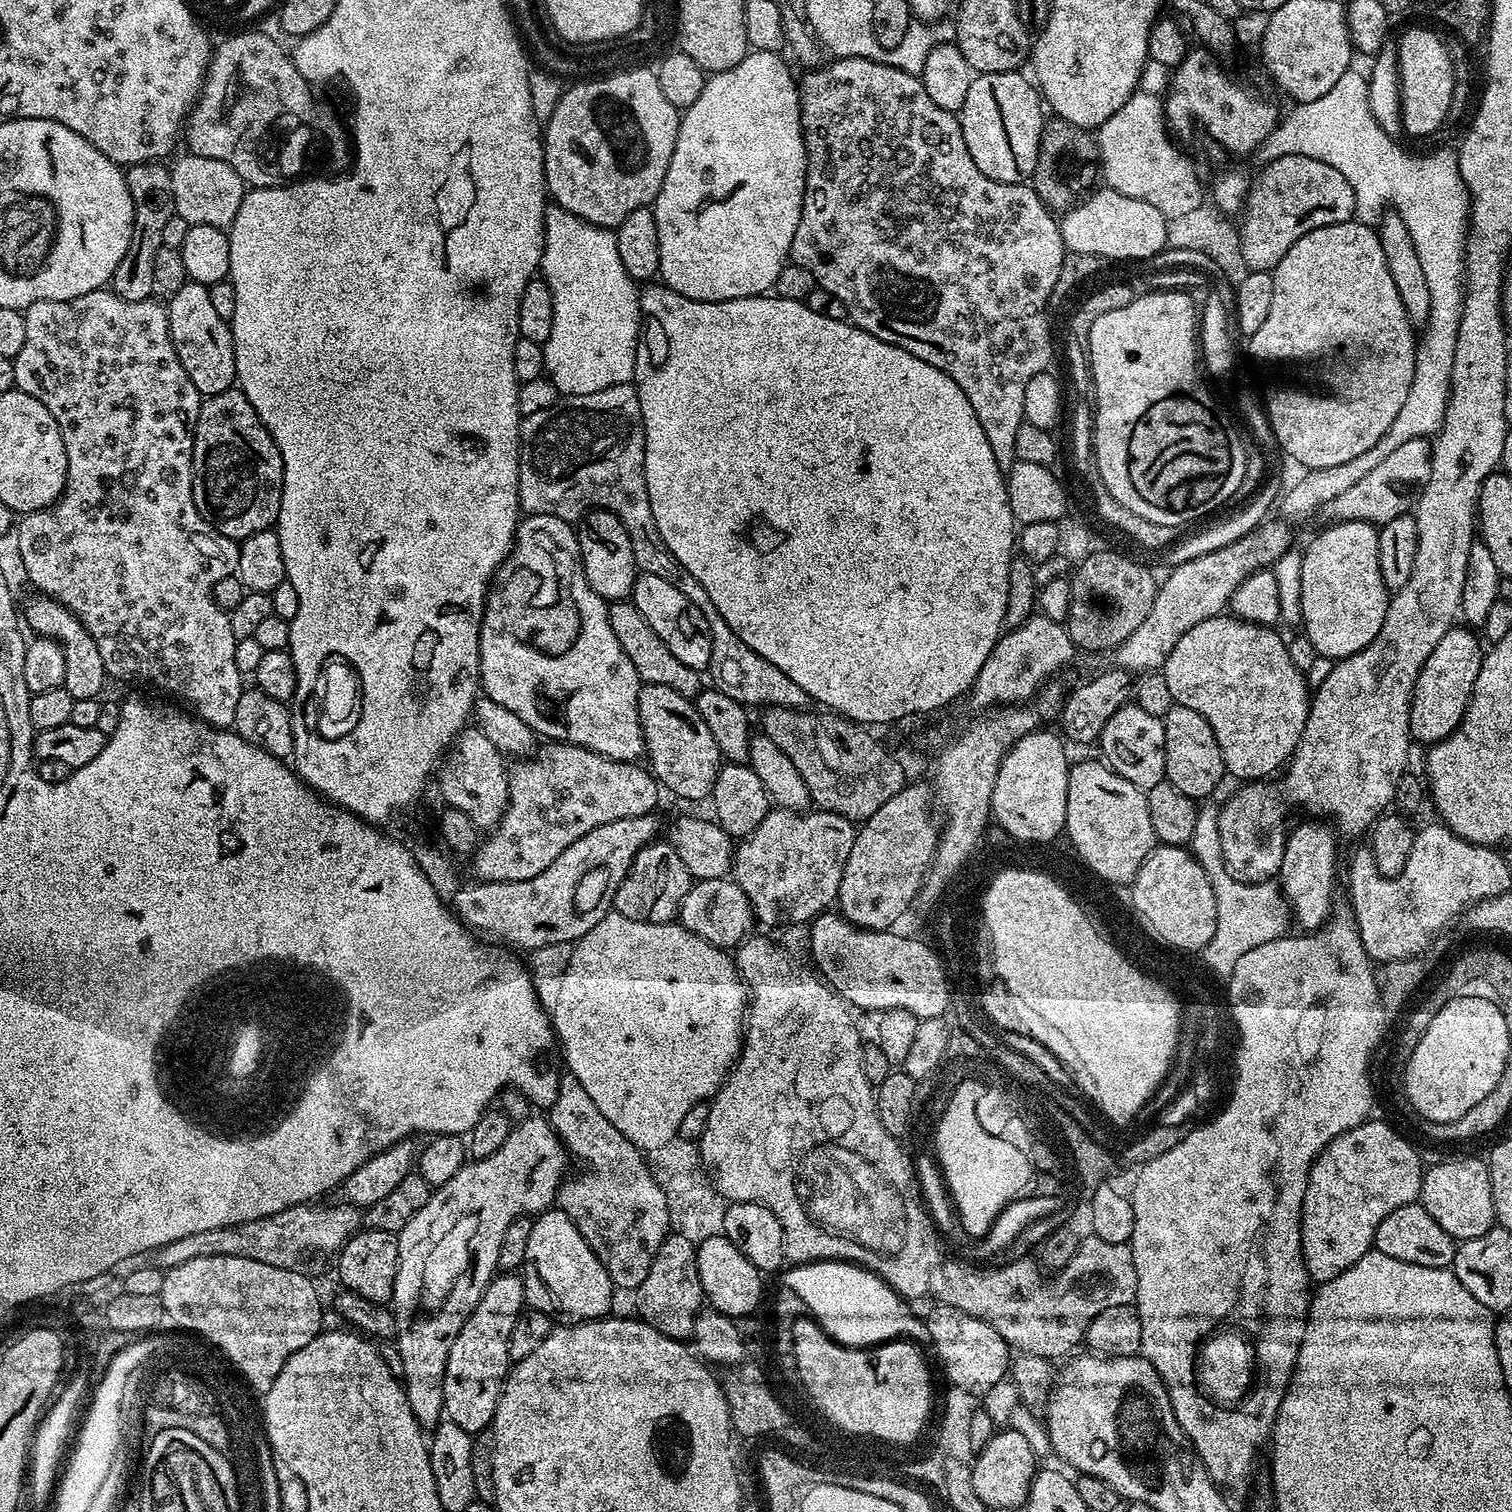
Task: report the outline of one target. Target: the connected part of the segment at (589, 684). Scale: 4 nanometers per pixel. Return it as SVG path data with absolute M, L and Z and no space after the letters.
M525 515L516 529L511 552L492 577L484 606L484 617L480 623L480 687L483 695L498 702L498 706L506 706L506 710L518 714L518 718L522 718L522 722L526 722L526 726L530 726L537 737L547 738L552 742L577 744L588 748L591 752L609 756L611 760L636 762L645 755L644 735L638 718L638 694L641 683L638 670L634 670L630 658L626 658L626 650L618 646L618 638L614 638L614 630L610 630L608 604L592 589L590 582L586 582L577 529L569 521L559 520L556 516Z

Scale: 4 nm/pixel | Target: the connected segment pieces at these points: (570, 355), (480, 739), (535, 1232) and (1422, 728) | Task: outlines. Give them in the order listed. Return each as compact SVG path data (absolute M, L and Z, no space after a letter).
M549 207L544 213L544 253L538 272L554 298L554 330L550 330L550 338L542 347L544 371L557 393L561 397L594 394L610 386L632 384L636 375L636 344L642 327L640 288L626 274L622 258L618 258L615 231L586 222L564 208Z
M474 726L465 727L445 751L434 776L434 781L436 780L437 786L440 787L440 796L445 800L443 803L447 807L462 810L462 814L466 814L466 818L470 818L470 822L474 822L478 830L495 828L508 808L508 773L510 770L506 764L504 766L504 763L506 763L504 753L496 749L494 742L490 742L486 734L482 734Z
M553 1206L532 1220L530 1242L526 1242L527 1263L532 1264L552 1300L573 1321L599 1320L609 1315L614 1285L602 1262L590 1250L586 1238L578 1234L574 1222L559 1207Z
M1454 626L1444 635L1442 642L1434 646L1412 691L1410 730L1413 741L1420 743L1421 740L1424 746L1438 744L1460 725L1472 697L1474 682L1478 678L1482 659L1480 644L1482 645L1481 637L1471 627Z

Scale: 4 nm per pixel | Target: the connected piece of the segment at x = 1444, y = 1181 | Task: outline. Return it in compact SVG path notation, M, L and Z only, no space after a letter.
M1460 1156L1457 1160L1434 1163L1420 1182L1419 1203L1457 1242L1478 1238L1486 1234L1497 1223L1496 1203L1492 1197L1492 1183L1487 1163L1476 1156Z

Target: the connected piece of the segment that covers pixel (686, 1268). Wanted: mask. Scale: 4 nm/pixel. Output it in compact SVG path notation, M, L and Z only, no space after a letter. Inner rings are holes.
M669 1234L662 1246L658 1246L658 1254L654 1254L654 1262L650 1262L650 1274L646 1274L646 1282L635 1289L634 1296L639 1319L670 1338L687 1341L694 1330L694 1318L706 1304L698 1278L696 1244L689 1238Z

